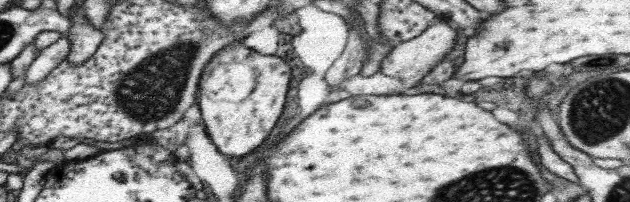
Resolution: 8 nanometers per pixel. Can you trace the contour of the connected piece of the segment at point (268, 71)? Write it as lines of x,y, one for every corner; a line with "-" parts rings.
242,43
223,47
210,57
197,82
196,101
206,132
220,154
240,158
262,144
284,108
288,82
287,60
260,54

